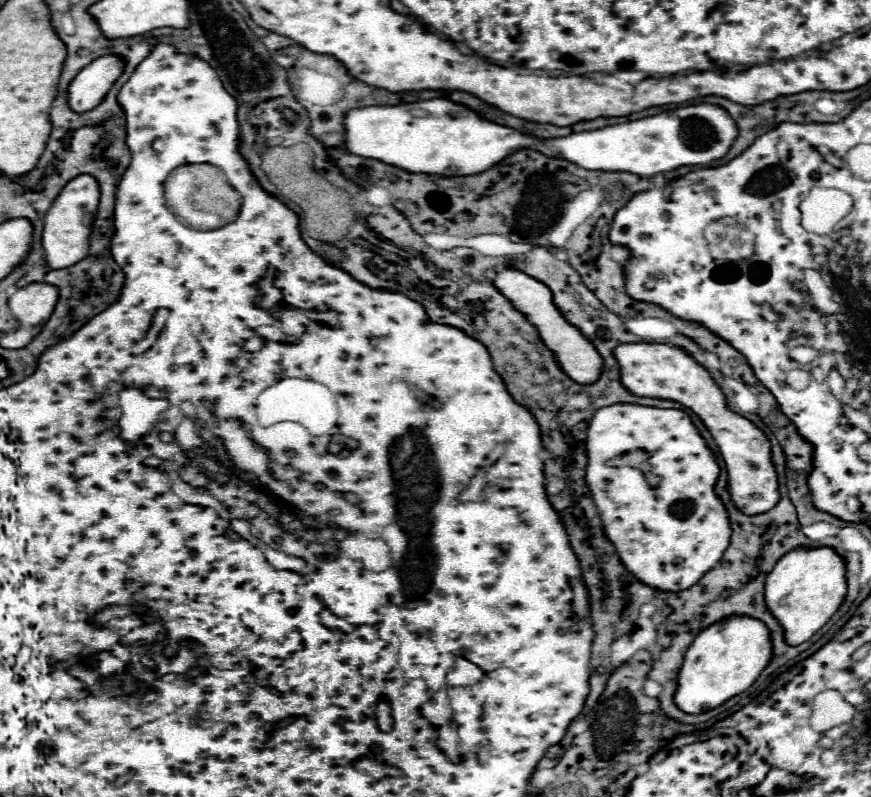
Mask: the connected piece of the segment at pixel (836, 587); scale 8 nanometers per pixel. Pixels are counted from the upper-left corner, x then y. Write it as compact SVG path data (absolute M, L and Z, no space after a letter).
M830 547L790 551L768 573L764 583L764 603L772 617L782 625L784 639L790 647L798 647L808 641L838 611L846 595L844 575L846 565Z

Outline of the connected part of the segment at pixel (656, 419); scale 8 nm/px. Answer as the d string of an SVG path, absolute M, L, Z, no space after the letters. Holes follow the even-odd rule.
M626 403L602 407L588 423L586 455L586 485L600 513L604 533L616 547L616 553L624 567L638 581L660 591L684 591L696 585L704 573L708 573L722 559L730 543L732 529L722 501L714 495L714 483L720 469L712 451L706 447L698 429L692 425L690 417L684 411ZM636 449L650 453L648 473L626 465L626 453Z

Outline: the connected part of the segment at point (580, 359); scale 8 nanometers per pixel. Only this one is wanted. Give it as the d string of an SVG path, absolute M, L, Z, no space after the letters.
M518 269L496 271L492 285L514 305L516 311L520 311L538 329L542 343L552 351L554 361L572 381L580 385L590 385L600 377L602 371L600 353L596 351L596 347L592 347L592 343L588 343L588 339L584 339L584 335L580 335L580 331L576 331L576 327L572 327L560 315L560 311L556 311L556 307L552 307L552 293L548 291L548 287L544 287L540 281L528 277Z

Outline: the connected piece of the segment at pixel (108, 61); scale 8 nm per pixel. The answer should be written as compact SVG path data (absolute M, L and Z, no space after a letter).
M104 55L88 63L68 85L68 107L76 113L90 111L104 99L108 87L120 77L124 61L118 55Z

